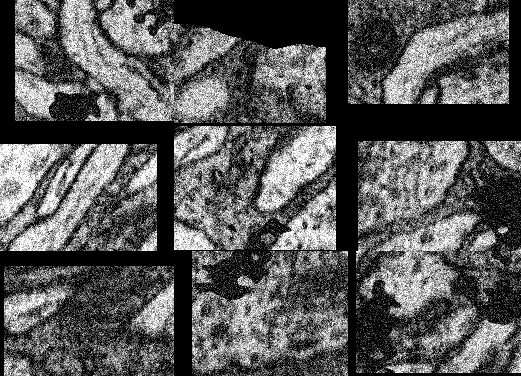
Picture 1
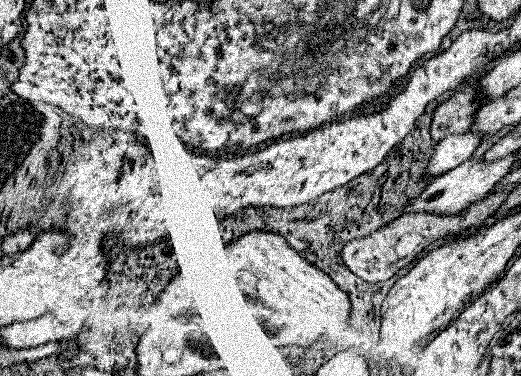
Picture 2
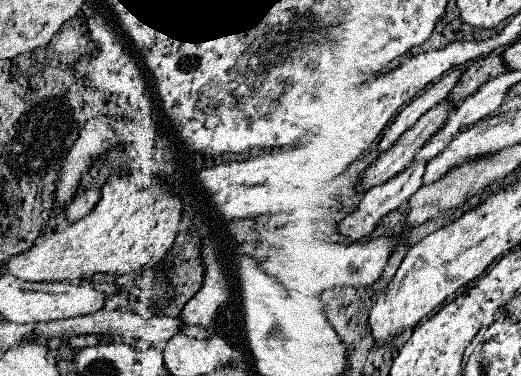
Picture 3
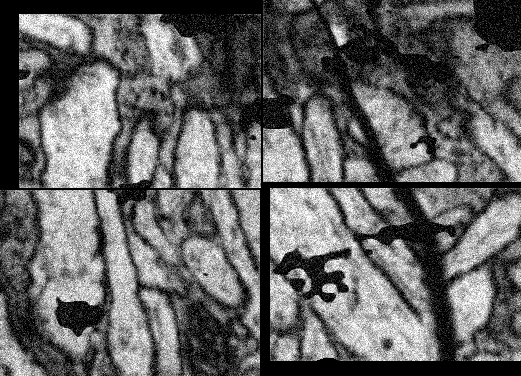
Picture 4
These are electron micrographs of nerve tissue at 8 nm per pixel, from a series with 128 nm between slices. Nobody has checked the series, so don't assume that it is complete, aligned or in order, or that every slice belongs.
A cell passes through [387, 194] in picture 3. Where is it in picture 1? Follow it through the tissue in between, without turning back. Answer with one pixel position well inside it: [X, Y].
[198, 140]

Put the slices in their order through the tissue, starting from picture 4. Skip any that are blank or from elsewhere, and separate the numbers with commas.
4, 1, 3, 2

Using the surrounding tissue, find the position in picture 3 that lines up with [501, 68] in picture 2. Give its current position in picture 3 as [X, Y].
[490, 70]

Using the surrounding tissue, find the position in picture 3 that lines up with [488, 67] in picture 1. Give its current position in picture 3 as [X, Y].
[151, 156]

